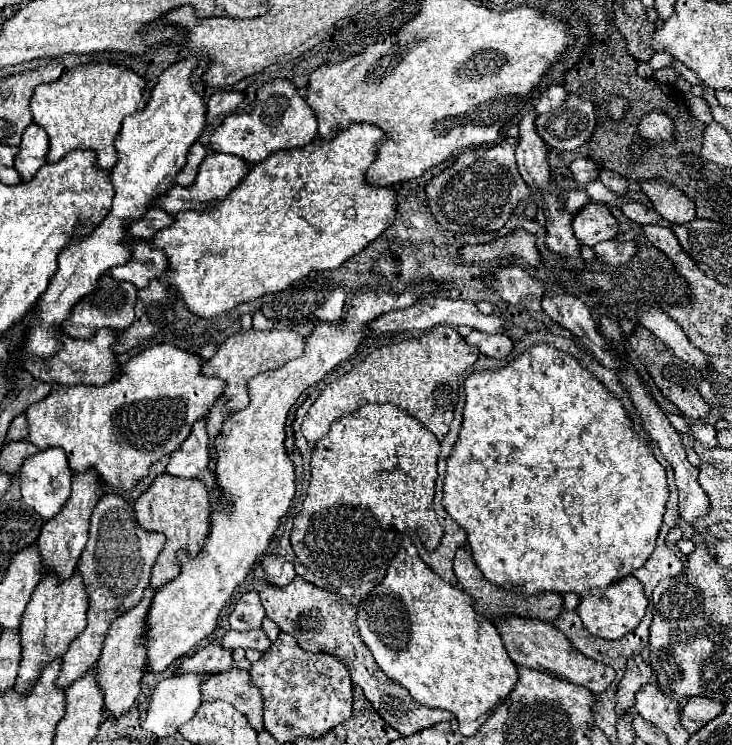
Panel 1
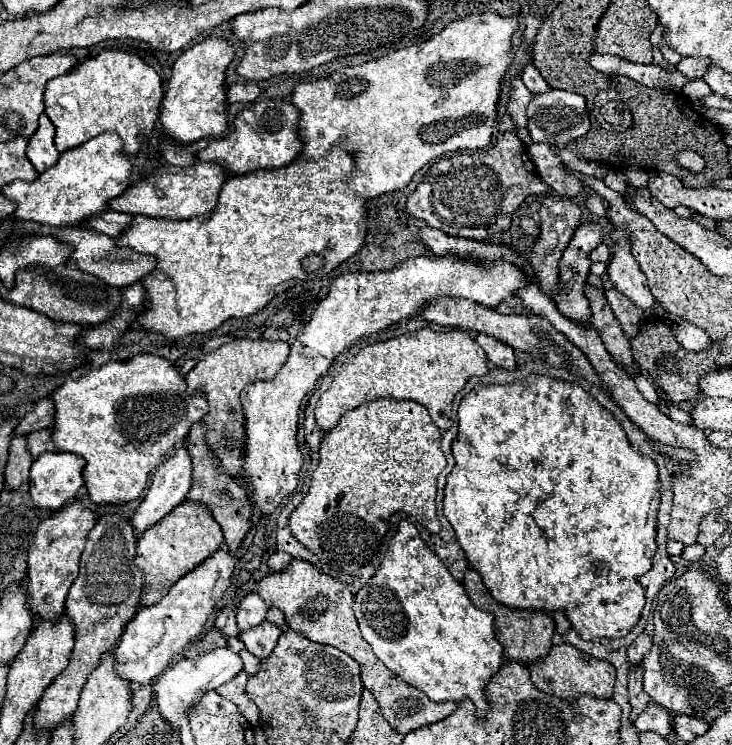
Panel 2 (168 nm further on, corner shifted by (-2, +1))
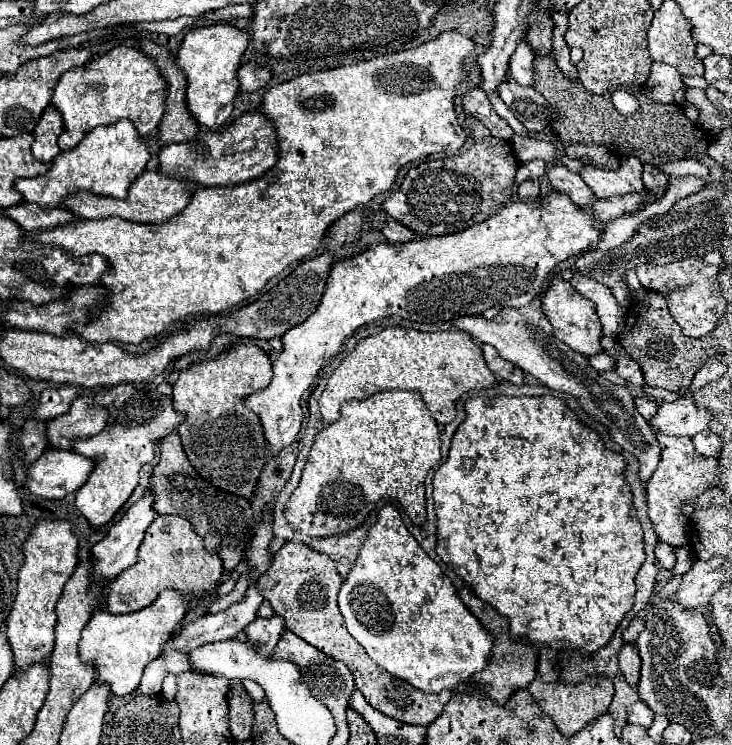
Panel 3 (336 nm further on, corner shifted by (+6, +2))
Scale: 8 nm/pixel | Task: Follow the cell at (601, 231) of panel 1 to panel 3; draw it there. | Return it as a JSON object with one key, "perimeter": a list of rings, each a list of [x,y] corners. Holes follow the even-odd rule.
{"perimeter":[[[554,275],[550,279],[550,287],[542,295],[542,311],[544,311],[546,319],[550,321],[554,335],[562,343],[570,345],[574,351],[582,353],[584,357],[592,357],[602,351],[602,347],[600,347],[602,329],[600,329],[600,321],[596,317],[596,307],[590,301],[584,301],[584,297],[580,297],[580,293],[576,293],[576,289],[572,289],[572,285],[562,281],[558,275]]]}

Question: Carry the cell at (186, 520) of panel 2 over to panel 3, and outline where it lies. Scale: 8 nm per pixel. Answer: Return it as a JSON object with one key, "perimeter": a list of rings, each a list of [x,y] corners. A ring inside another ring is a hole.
{"perimeter":[[[158,515],[150,527],[146,529],[144,541],[138,549],[138,561],[136,565],[128,567],[128,571],[120,573],[108,589],[106,597],[106,611],[114,615],[122,613],[134,613],[138,609],[144,609],[156,601],[160,591],[164,589],[176,589],[180,595],[194,599],[206,599],[214,593],[214,589],[220,585],[222,577],[222,561],[216,557],[216,553],[208,553],[202,545],[200,537],[196,537],[192,523],[178,515]]]}

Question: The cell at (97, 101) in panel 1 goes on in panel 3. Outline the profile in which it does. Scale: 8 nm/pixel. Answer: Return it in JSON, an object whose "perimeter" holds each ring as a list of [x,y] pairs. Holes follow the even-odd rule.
{"perimeter":[[[114,47],[104,57],[94,59],[88,65],[70,69],[62,75],[52,95],[52,105],[58,107],[64,117],[64,133],[58,141],[60,149],[74,149],[94,127],[114,125],[124,117],[132,119],[138,125],[138,133],[142,137],[150,135],[164,115],[166,95],[168,85],[158,73],[156,63],[138,49]]]}

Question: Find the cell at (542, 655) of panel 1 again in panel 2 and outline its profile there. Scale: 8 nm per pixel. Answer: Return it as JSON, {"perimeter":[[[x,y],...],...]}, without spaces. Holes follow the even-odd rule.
{"perimeter":[[[566,642],[550,648],[550,652],[544,658],[540,658],[536,662],[528,662],[526,666],[530,670],[530,678],[536,688],[540,688],[548,694],[556,694],[562,700],[572,700],[580,694],[590,694],[596,698],[610,698],[612,690],[614,690],[614,680],[616,680],[614,666],[608,664],[606,660],[598,660],[594,656],[584,654]]]}

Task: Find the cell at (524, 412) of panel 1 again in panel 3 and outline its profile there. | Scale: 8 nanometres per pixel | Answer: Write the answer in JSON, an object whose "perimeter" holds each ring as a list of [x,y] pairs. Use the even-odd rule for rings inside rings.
{"perimeter":[[[472,397],[464,405],[466,419],[458,427],[452,439],[450,455],[444,465],[434,473],[434,507],[438,517],[436,531],[436,553],[438,557],[456,571],[474,591],[476,597],[486,601],[496,609],[498,615],[508,617],[510,633],[514,641],[528,641],[536,647],[550,647],[556,651],[580,651],[582,657],[590,657],[594,651],[602,649],[616,631],[618,623],[632,609],[636,583],[634,577],[644,563],[644,541],[642,527],[632,509],[632,493],[624,481],[626,461],[622,455],[616,455],[604,447],[600,437],[588,429],[578,417],[564,405],[558,397],[494,397],[482,399]]]}

